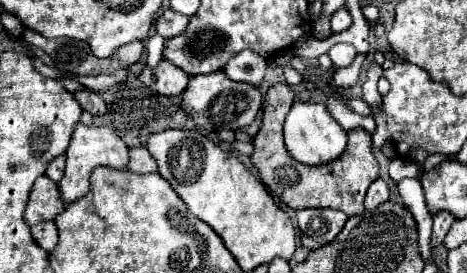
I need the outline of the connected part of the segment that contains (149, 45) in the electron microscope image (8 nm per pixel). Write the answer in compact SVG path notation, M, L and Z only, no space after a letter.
M158 34L146 40L146 64L148 66L156 66L162 60L162 48L164 48L164 38L160 38Z

